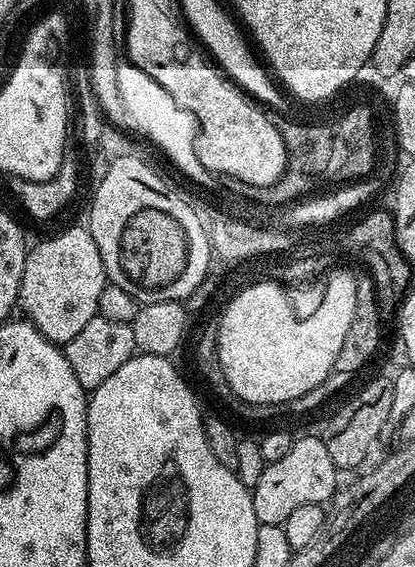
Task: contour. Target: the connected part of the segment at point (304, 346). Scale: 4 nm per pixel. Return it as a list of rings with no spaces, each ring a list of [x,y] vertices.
[[[332,276],[329,284],[321,284],[313,287],[309,292],[298,292],[295,296],[281,292],[279,286],[261,287],[259,291],[250,291],[243,294],[240,301],[235,302],[231,307],[228,317],[225,317],[224,329],[221,335],[221,348],[219,350],[218,362],[222,364],[223,372],[226,374],[226,380],[239,399],[245,400],[251,404],[281,404],[289,403],[292,399],[299,398],[307,394],[309,390],[314,390],[320,383],[328,378],[329,374],[337,367],[339,350],[343,338],[347,338],[347,330],[351,326],[351,313],[353,313],[353,282],[347,276]]]

